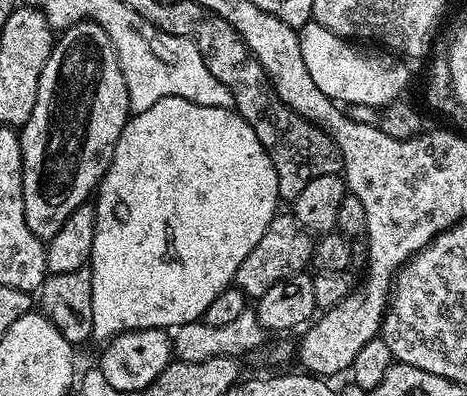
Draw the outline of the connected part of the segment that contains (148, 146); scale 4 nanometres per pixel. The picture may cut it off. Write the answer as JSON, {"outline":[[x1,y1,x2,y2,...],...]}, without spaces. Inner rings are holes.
{"outline":[[162,97,162,101,154,101,150,109,132,115,118,137,118,145,114,145,114,157,94,195,96,228,94,229,94,249,90,260,92,304,94,305,92,339,107,341,116,335,121,335,124,331,141,331,151,327,175,329,184,323,197,322,203,316,206,305,210,305,210,301,214,301,218,293,233,286,238,273,238,265,242,265,242,261,246,261,247,255,250,254,250,249,254,249,254,245,262,241,262,233,266,233,270,221,278,214,276,203,280,202,278,177,274,165,262,141,258,141,258,133,250,129,250,125,235,109,198,105,182,97]]}

